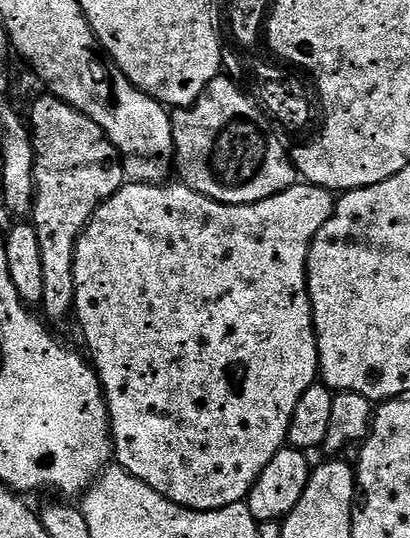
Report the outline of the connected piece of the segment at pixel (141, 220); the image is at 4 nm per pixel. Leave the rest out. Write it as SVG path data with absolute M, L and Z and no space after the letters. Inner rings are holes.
M134 182L124 183L123 189L113 194L100 206L91 220L79 236L79 244L75 247L75 307L73 309L74 319L79 319L79 328L83 331L83 340L91 351L90 363L93 365L99 381L103 387L103 396L107 399L107 413L111 419L111 442L113 445L113 456L118 467L123 468L133 478L145 482L157 494L169 498L169 502L179 504L182 508L192 508L198 512L205 510L221 510L225 506L233 506L246 501L251 493L252 486L257 482L261 470L269 466L269 462L287 444L287 431L289 422L293 418L293 410L297 402L301 402L301 394L309 390L311 384L316 383L319 376L319 347L315 341L315 318L311 310L311 296L307 292L307 259L311 253L311 243L315 235L329 222L329 218L335 213L336 193L330 192L328 188L322 188L316 184L297 182L291 188L285 189L281 194L273 194L273 198L265 198L261 202L252 204L222 204L205 194L195 192L182 182L164 182L162 184L136 184Z

